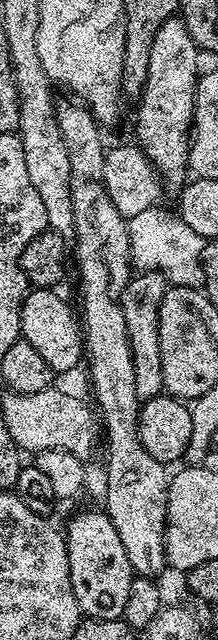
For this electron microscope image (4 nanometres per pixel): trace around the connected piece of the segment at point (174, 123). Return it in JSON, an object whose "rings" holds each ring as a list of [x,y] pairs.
{"rings":[[[173,17],[157,29],[157,37],[153,39],[153,53],[149,53],[149,69],[143,93],[138,100],[139,116],[135,119],[135,127],[139,130],[137,146],[151,160],[160,180],[172,193],[183,190],[189,179],[189,149],[191,148],[191,125],[195,117],[195,87],[199,83],[201,66],[199,46],[189,37],[189,29],[183,24],[182,18]]]}

